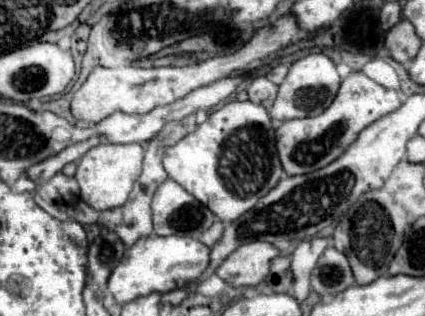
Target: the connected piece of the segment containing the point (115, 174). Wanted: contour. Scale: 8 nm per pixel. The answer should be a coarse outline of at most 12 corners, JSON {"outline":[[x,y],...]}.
{"outline":[[97,145],[77,163],[81,201],[127,201],[143,147]]}

